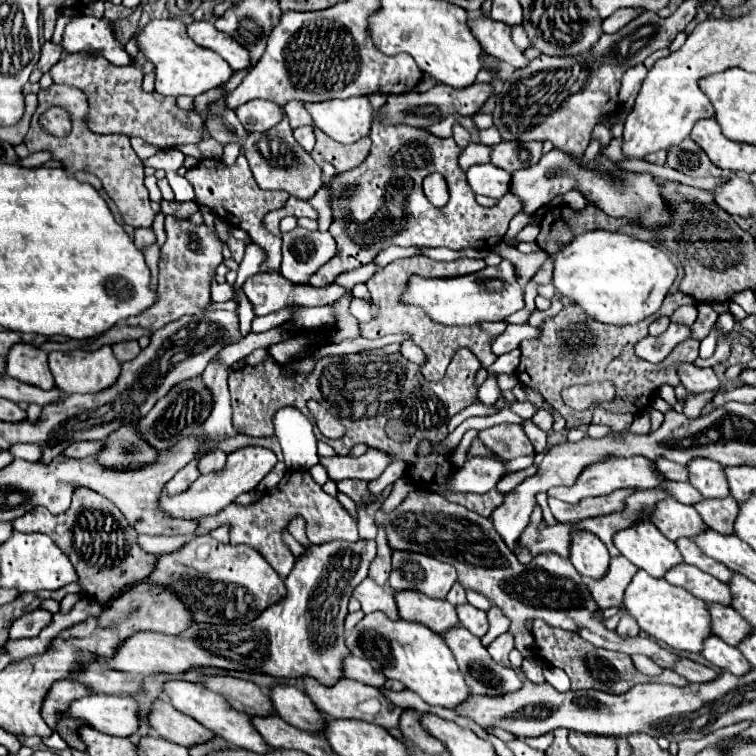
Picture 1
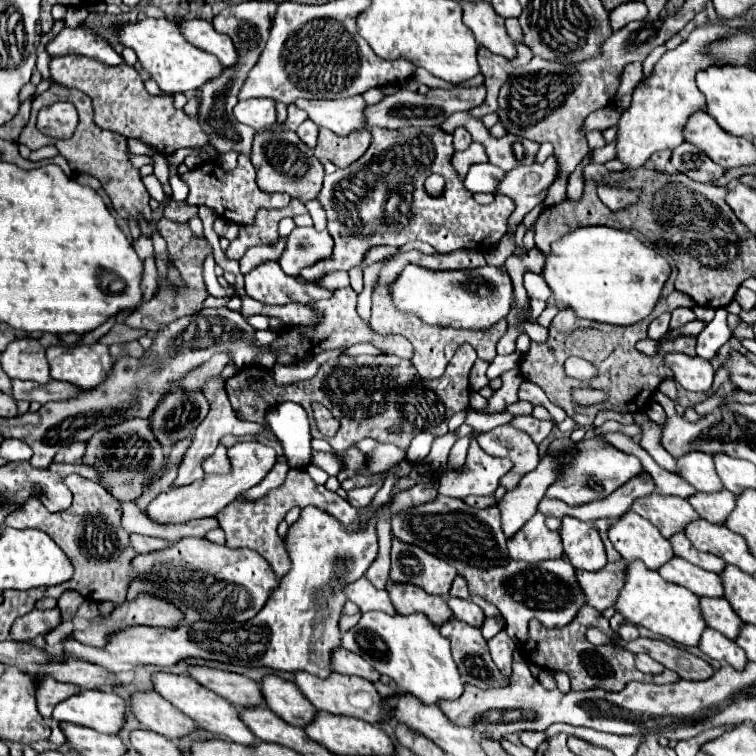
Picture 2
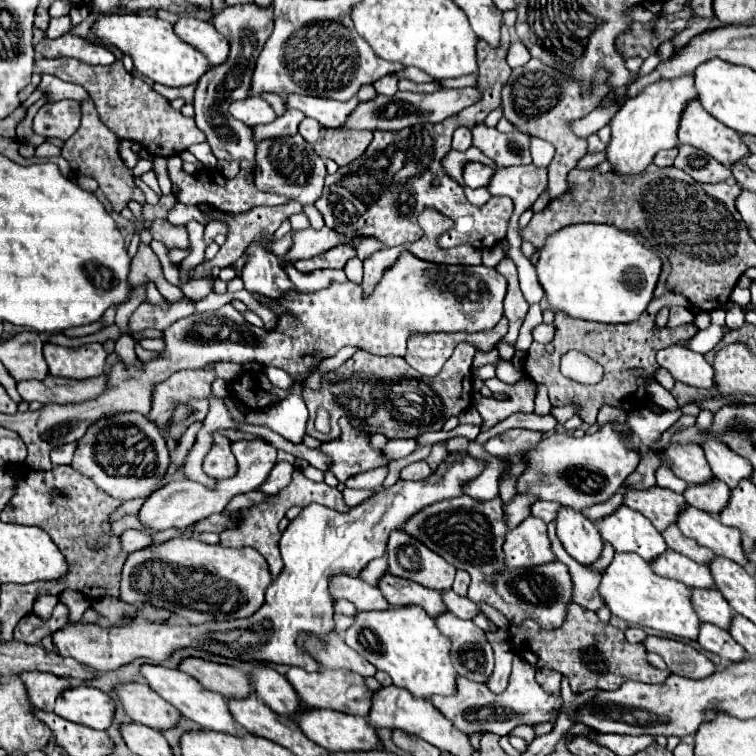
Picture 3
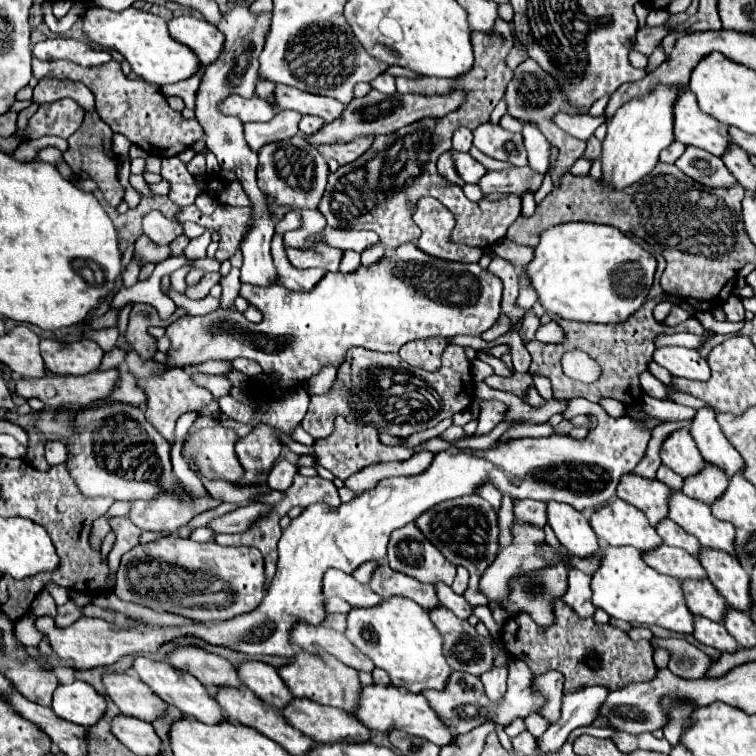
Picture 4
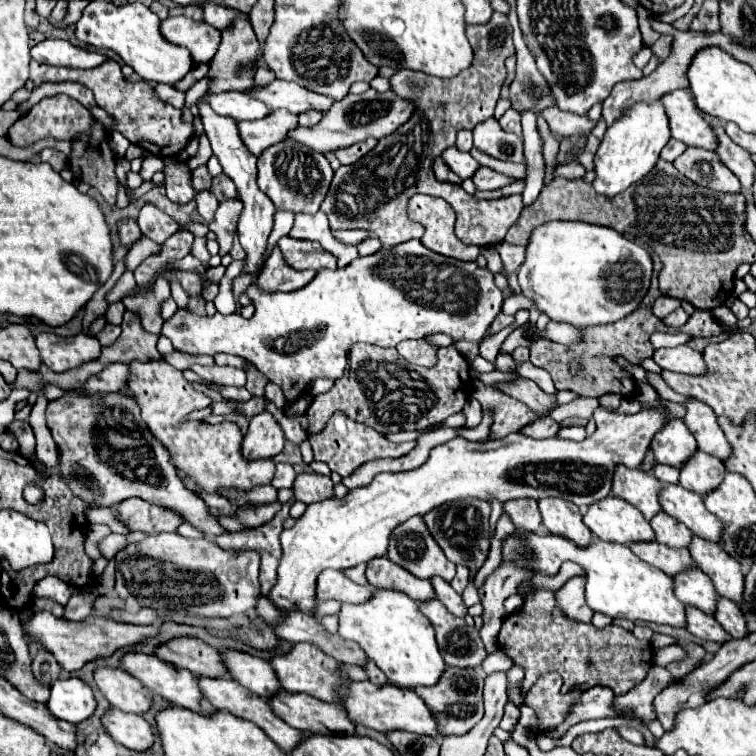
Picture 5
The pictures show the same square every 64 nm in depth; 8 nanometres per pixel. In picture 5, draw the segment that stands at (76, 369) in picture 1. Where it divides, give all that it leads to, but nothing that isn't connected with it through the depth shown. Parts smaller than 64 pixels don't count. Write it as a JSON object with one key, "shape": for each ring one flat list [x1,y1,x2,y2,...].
{"shape":[[40,332,36,336,36,346,42,354,42,362,54,372,66,372,86,362,98,360,102,350,100,342,86,334,62,338,50,332]]}

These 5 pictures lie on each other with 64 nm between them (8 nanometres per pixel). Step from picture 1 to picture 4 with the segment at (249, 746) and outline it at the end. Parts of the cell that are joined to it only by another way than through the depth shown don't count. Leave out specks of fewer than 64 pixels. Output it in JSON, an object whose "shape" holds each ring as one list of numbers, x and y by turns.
{"shape":[[138,656,134,660,134,670,136,670,136,674,140,676,142,682,146,682,164,702,176,706,184,716,190,716,190,718,194,718,202,724,220,724,220,722,226,720,220,704,214,698,214,690,200,684,200,680,190,676,188,672,174,670,166,662,156,662,156,660,150,660,150,658,144,658,144,656]]}

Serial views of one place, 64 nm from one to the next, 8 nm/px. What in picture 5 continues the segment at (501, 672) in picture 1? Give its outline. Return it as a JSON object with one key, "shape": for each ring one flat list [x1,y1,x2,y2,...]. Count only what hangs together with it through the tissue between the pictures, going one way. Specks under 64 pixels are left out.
{"shape":[[436,598,428,604,420,604,420,610,428,620,432,620,438,648,448,666,478,668,484,662,488,652,474,626,468,628,464,618,452,616]]}

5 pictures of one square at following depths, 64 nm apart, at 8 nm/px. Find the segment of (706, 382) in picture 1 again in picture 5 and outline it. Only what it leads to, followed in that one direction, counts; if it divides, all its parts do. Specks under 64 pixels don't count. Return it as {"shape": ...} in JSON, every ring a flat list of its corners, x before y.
{"shape":[[676,346,676,348,660,348,654,352,654,362,662,370,690,374,690,376,704,376,706,364,700,352,692,350,690,346]]}

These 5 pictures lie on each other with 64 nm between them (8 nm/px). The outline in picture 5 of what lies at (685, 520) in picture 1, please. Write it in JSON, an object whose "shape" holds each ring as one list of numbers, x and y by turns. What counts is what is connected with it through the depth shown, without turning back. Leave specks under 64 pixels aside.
{"shape":[[622,468,616,470,616,478,612,482,612,494,630,502,632,506,636,506,646,520,652,520,660,510,660,502,658,502,658,494,664,488,664,484,660,480,656,480,654,476,630,468]]}

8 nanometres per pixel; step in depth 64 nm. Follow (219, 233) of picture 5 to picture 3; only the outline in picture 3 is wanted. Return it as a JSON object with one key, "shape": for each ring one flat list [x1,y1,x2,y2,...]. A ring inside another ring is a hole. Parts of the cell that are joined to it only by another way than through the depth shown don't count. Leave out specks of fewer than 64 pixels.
{"shape":[[290,200,288,204,274,206,274,208,258,206,240,216,224,216,224,214,216,212,216,216,220,220,228,222,230,232,228,232,226,244,218,250,216,258,210,264,224,268,226,264,232,264,238,258,242,258,250,244,274,242,274,232,278,230,278,226,286,218,290,218,292,214,298,214,298,212,302,212,302,204,296,200],[176,202,170,210,168,210,168,220,172,224,186,224,190,220,200,220,200,222,206,222,202,212,198,210,198,206,186,206,186,204,180,204]]}

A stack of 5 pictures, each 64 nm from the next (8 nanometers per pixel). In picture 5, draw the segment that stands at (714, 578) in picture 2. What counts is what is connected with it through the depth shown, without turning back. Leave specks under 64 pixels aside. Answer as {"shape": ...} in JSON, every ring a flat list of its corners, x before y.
{"shape":[[652,542,652,544,630,544,632,552,636,552,636,556,648,564,652,564,654,568,666,572,668,576,676,576,684,570,696,568,694,558,690,556,688,548,668,548,660,542]]}

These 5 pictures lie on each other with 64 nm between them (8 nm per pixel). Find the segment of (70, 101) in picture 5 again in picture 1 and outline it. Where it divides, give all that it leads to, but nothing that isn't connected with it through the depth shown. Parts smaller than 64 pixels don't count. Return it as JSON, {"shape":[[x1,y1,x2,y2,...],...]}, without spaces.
{"shape":[[50,108,48,112,44,112,44,116,40,118,40,124,44,124,48,132,54,132,54,136,66,136,70,128,68,114,62,108]]}

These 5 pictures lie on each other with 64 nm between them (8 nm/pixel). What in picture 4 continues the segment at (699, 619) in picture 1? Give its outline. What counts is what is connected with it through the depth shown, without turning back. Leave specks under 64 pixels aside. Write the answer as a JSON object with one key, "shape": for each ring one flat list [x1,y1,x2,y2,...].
{"shape":[[604,546,602,552,602,566,594,572,592,578,592,602,596,604,596,608,606,610,612,618,626,620,632,626,656,624,678,634,694,632,694,614,686,606,680,580,654,572,642,560,642,554,636,552,636,548]]}

